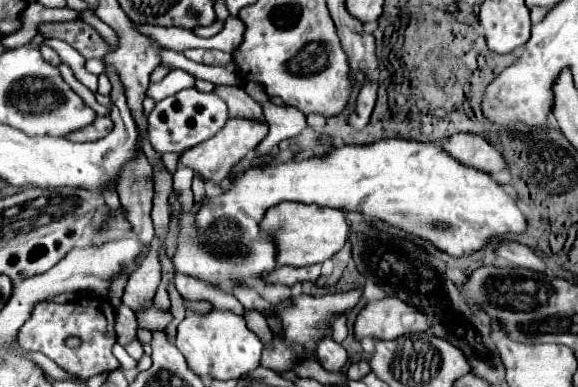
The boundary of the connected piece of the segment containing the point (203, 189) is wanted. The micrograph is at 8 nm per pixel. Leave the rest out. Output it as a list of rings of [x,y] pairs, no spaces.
[[[195,174],[193,183],[192,183],[192,192],[194,194],[194,203],[193,207],[191,209],[191,212],[196,212],[200,204],[206,200],[213,197],[206,197],[206,196],[212,196],[213,191],[217,189],[219,185],[209,184],[207,182],[204,182],[199,175]]]

